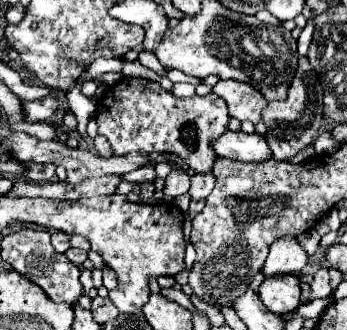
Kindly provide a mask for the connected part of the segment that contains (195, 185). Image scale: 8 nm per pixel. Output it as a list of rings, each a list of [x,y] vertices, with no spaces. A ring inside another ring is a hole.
[[[208,171],[208,173],[202,173],[202,175],[194,175],[192,177],[192,187],[190,187],[190,195],[192,199],[206,199],[210,195],[210,191],[214,189],[214,173]]]

